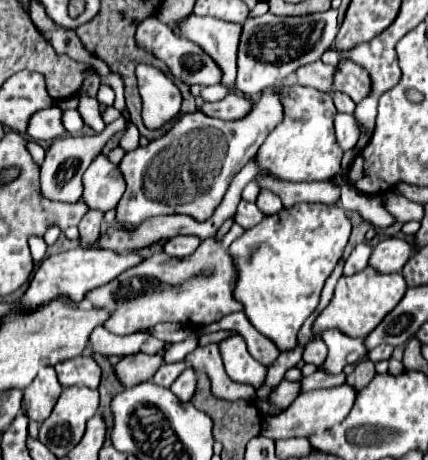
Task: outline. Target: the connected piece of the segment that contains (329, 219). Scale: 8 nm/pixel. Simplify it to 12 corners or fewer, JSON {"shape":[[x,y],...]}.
{"shape":[[294,204],[232,242],[234,296],[280,352],[348,244],[336,204]]}

